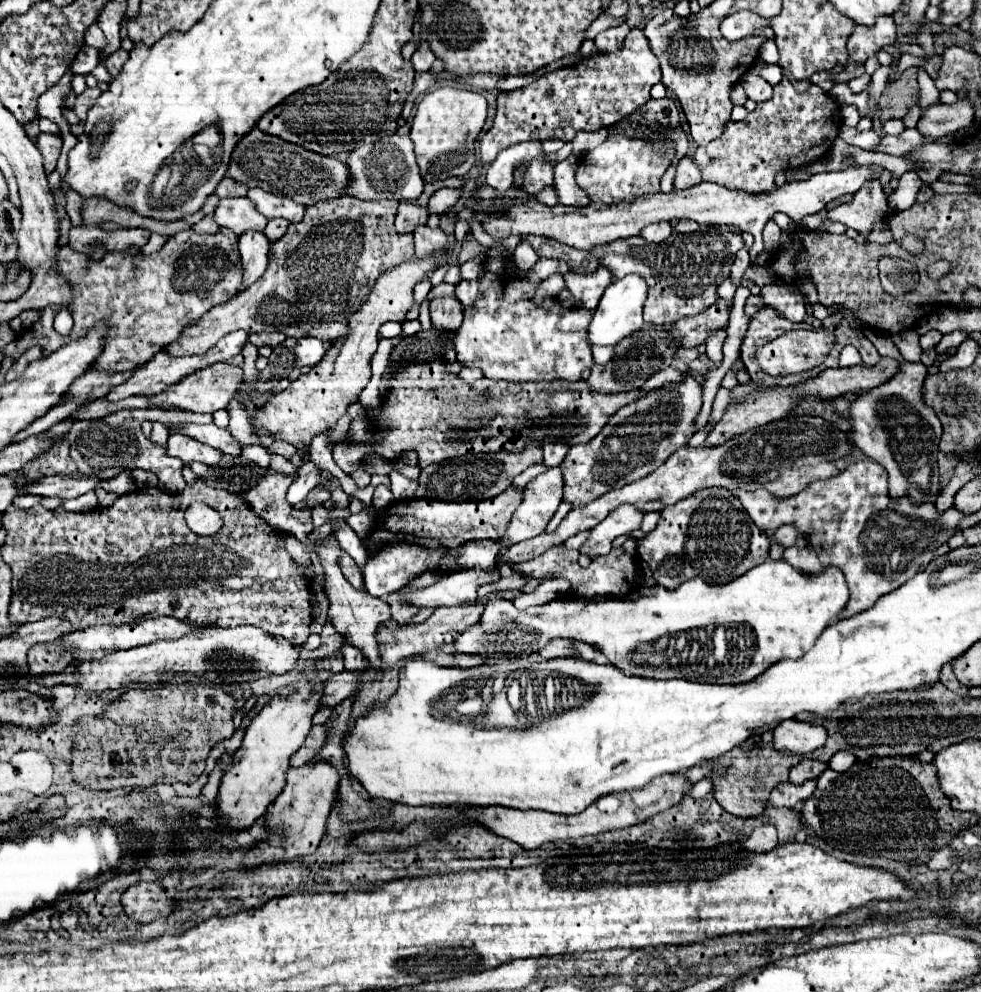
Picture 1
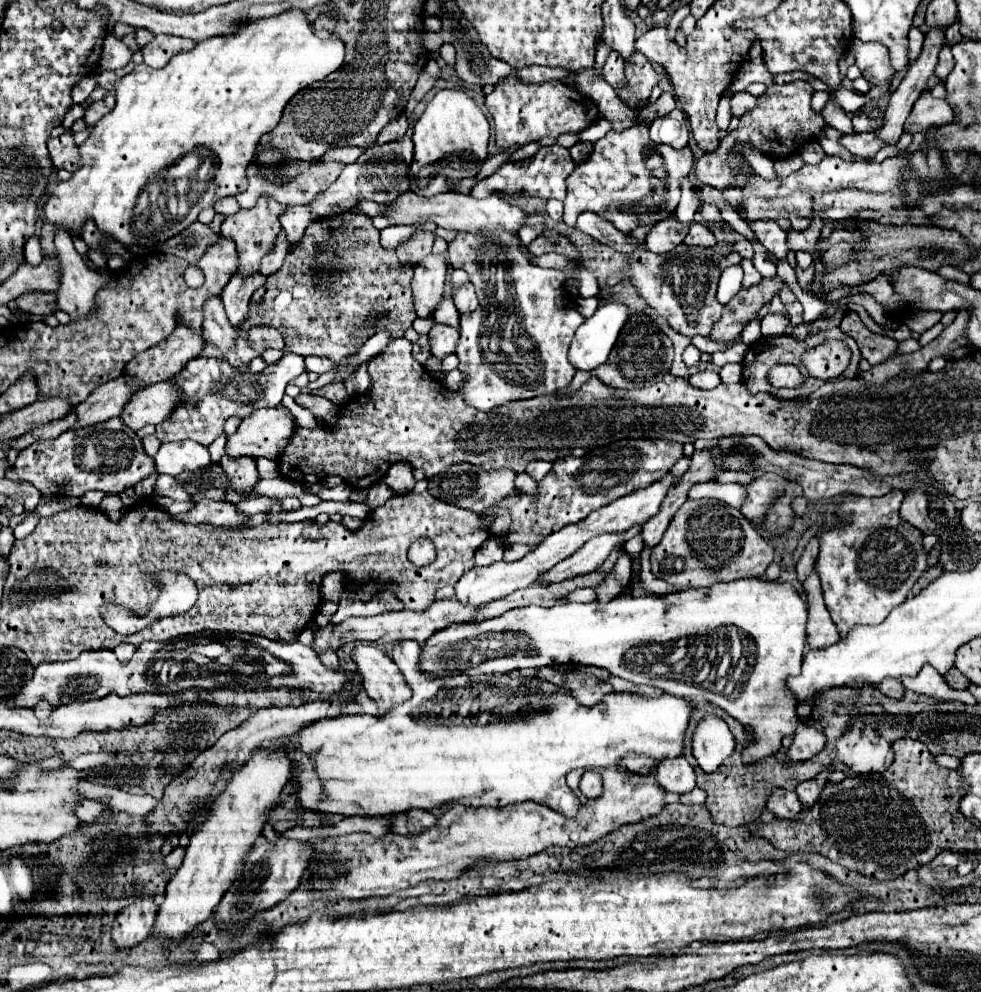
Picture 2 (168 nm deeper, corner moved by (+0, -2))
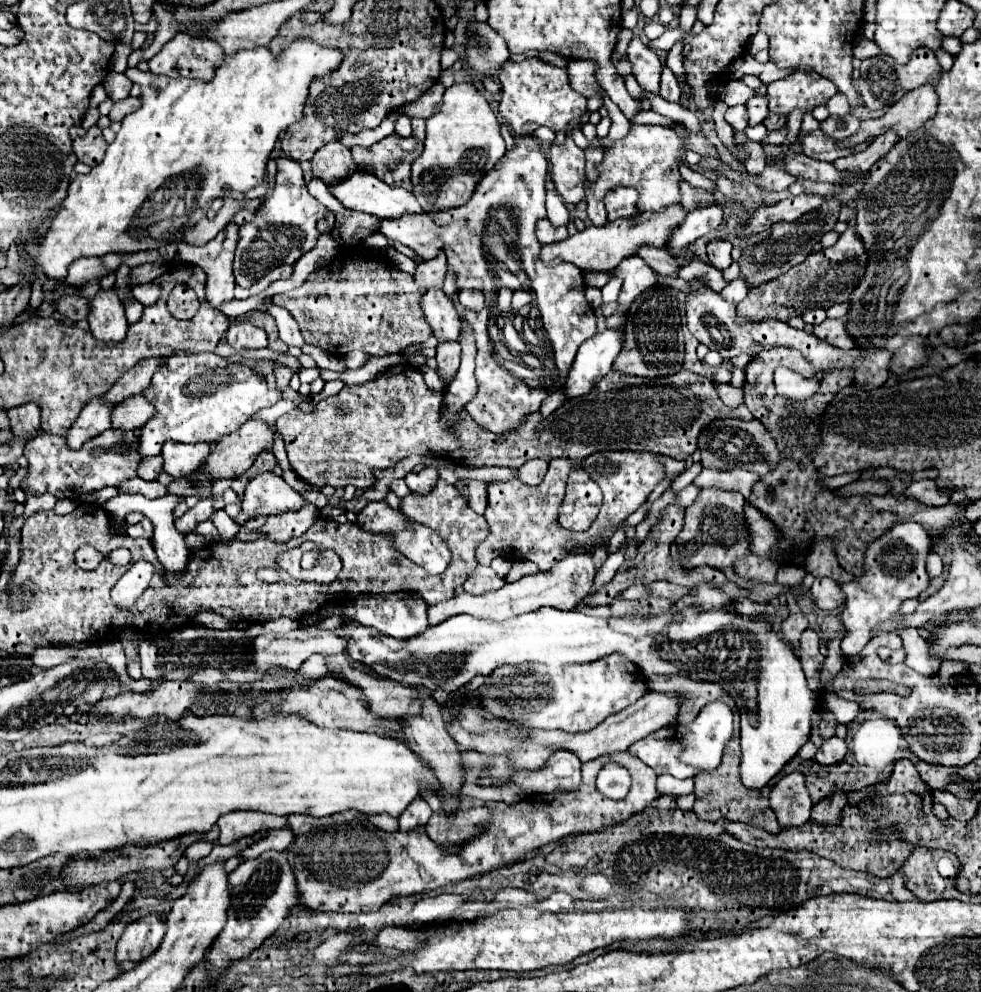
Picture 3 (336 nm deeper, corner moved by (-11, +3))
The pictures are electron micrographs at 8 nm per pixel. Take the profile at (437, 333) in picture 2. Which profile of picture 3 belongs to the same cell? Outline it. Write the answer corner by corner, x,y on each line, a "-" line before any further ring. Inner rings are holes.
442,342
436,348
438,368
446,378
452,378
460,366
460,344
458,342

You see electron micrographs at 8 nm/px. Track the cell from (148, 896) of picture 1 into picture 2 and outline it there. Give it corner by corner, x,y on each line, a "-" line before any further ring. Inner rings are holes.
127,907
113,921
113,945
121,949
133,949
141,941
145,941
153,929
155,913
143,915
143,911
135,907

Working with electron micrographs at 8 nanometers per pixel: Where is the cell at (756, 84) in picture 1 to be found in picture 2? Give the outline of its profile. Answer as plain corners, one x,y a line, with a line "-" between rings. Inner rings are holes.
741,91
741,93
735,93
731,97
731,117
741,117
743,113
747,113
751,107
755,107
757,103
757,97

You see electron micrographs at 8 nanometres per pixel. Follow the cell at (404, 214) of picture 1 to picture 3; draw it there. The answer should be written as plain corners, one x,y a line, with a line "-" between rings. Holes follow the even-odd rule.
438,254
438,258
418,262
416,272
414,272
414,280
418,282
418,286
422,290
440,288
444,282
444,274
446,274
446,256

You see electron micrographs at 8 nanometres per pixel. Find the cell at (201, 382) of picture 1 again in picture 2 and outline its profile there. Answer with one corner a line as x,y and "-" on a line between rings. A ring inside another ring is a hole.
161,381
157,385
139,389
127,401
123,415
119,417
133,431
145,425
159,425
163,419
167,419
167,415
171,415
179,399
181,399
179,389
169,381

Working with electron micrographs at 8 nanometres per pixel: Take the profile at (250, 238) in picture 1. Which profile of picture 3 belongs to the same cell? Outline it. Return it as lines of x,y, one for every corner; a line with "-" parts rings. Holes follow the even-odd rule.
234,320
226,332
226,340
234,348
264,348
266,332
252,324
250,320

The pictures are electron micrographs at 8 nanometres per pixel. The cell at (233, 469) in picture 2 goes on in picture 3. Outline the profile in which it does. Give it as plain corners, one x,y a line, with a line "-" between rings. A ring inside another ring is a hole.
262,472
250,478
242,498
242,514
236,518
238,524
244,524
248,518
256,518
260,514
272,516
284,510
298,510
306,502
304,498
292,490
282,476
274,472

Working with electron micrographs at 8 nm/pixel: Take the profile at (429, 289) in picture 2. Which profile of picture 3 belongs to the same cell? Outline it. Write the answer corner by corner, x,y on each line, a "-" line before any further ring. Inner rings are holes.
428,290
420,298
420,306
424,310
424,316
428,324
434,330
434,336
444,340
458,340
460,334
460,316
456,312
456,306
452,298
442,290

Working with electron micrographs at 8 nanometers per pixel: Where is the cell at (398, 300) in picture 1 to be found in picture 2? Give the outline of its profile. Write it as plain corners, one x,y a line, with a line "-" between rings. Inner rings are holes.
269,407
269,409
253,411
251,417
245,417
241,427
233,435
227,437
225,455
231,457
231,459
237,459
237,457
275,459
275,457
279,457
279,451
283,451
283,447
287,447
287,439
291,437
293,429
295,429
295,419
283,407

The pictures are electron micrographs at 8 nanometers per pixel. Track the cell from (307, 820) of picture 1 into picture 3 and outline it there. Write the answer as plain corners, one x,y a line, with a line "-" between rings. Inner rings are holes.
270,850
242,862
234,872
230,872
230,886
232,896
228,910
228,926
224,926
222,934
218,934
208,952
208,962
214,970
222,970
222,966
226,968
230,962
258,948
268,936
278,930
290,910
298,906
298,886
294,882
294,872
286,858
286,850

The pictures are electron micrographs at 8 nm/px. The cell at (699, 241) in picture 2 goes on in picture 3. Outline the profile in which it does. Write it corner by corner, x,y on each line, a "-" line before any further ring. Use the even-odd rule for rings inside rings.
710,240
708,242
708,260
716,266
716,268
728,268
732,264
732,258
730,258
730,250
732,250
732,244
728,240

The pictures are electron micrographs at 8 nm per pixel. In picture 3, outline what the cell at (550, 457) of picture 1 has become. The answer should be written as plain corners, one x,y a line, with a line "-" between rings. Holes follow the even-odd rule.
536,458
536,460
530,460
518,468
518,478
526,484
540,484
546,470
548,470
548,462
542,458

